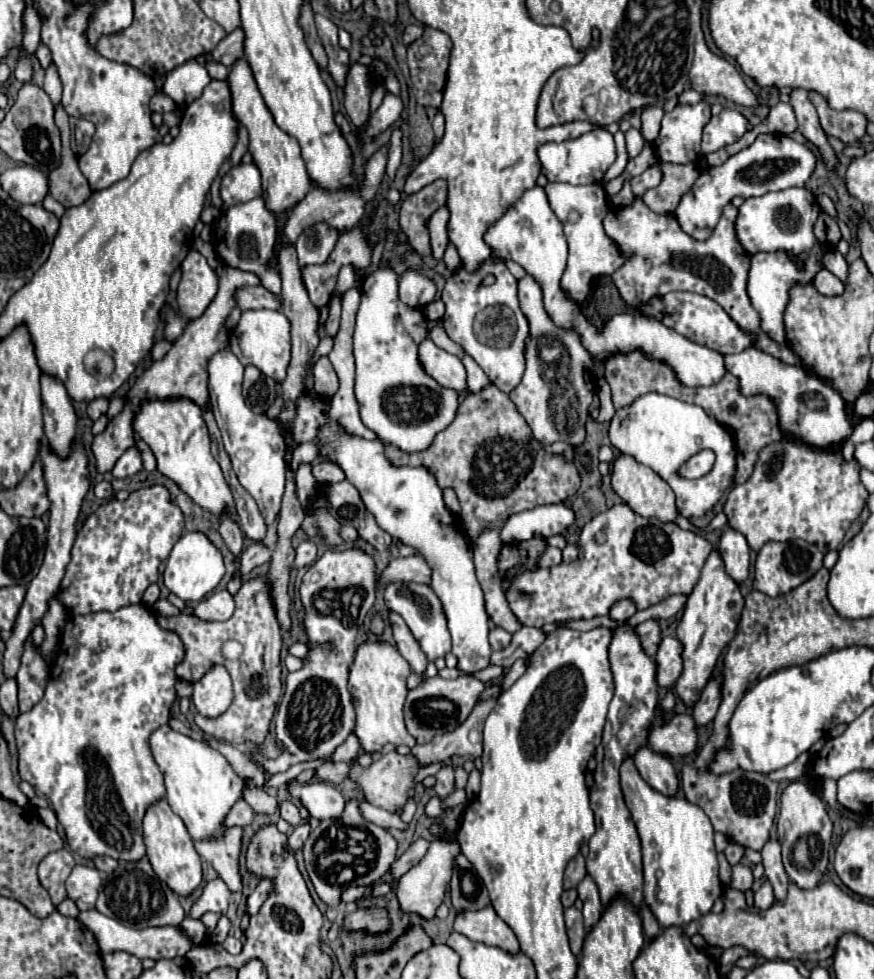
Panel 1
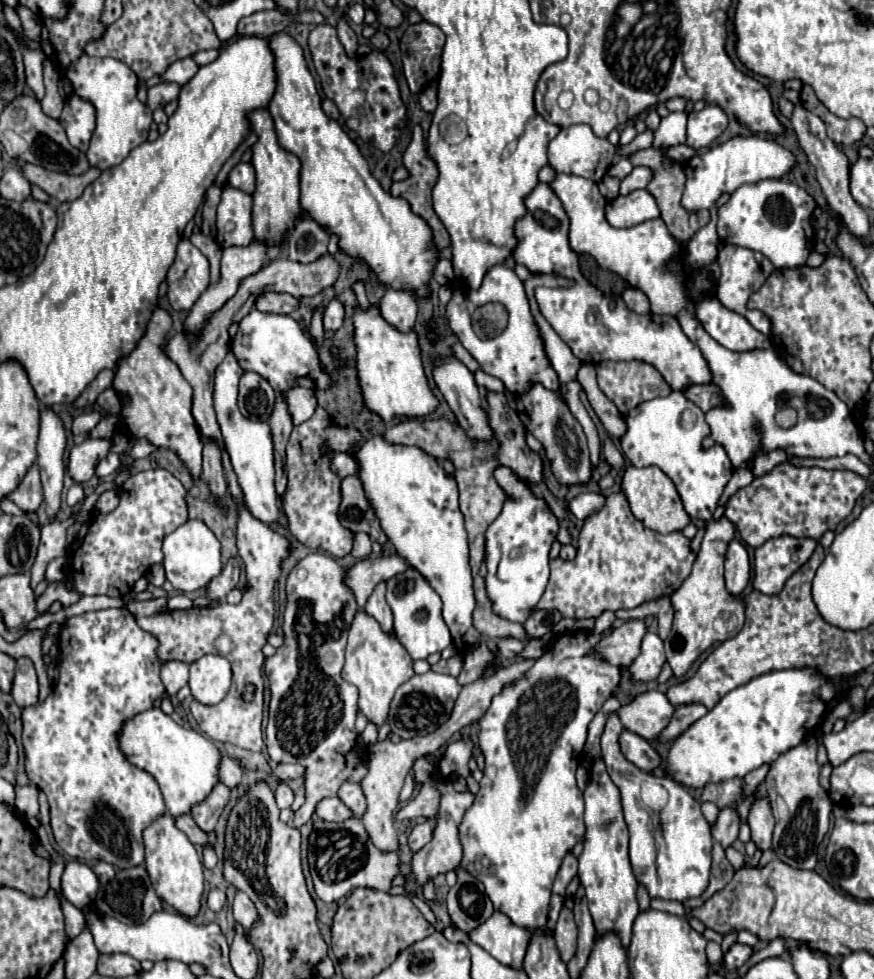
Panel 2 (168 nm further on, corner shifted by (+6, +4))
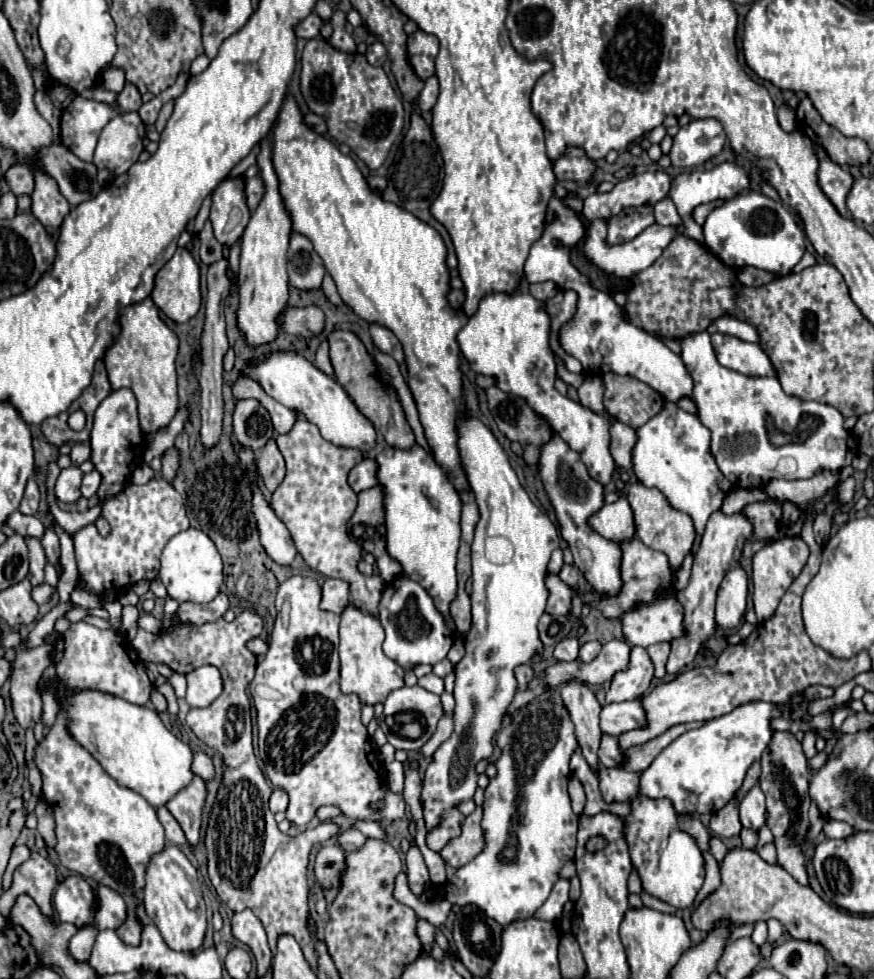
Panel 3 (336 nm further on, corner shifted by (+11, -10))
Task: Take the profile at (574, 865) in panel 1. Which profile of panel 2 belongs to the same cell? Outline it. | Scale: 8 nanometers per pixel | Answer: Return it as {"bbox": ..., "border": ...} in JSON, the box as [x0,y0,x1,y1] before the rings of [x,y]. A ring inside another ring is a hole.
{"bbox":[552,854,578,896],"border":[[[568,854],[568,856],[564,858],[560,870],[558,870],[558,876],[556,876],[556,880],[554,880],[554,888],[552,888],[552,892],[564,896],[566,886],[568,886],[570,880],[576,876],[576,872],[578,872],[578,860],[576,860],[572,854]]]}

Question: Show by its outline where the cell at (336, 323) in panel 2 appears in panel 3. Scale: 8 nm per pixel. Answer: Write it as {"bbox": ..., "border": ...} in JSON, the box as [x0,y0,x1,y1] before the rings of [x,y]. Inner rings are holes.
{"bbox":[315,340,333,376],"border":[[[323,340],[321,346],[317,348],[317,358],[315,358],[315,366],[319,370],[323,370],[325,374],[333,376],[333,368],[331,368],[331,362],[329,362],[329,342]]]}

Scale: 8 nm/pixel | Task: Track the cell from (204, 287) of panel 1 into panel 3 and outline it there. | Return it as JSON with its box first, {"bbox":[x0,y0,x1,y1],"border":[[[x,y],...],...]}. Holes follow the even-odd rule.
{"bbox":[151,248,201,322],"border":[[[177,248],[173,258],[159,270],[159,274],[155,278],[155,288],[151,292],[151,298],[157,304],[157,308],[167,318],[171,318],[173,322],[189,322],[197,314],[197,310],[201,306],[199,266],[197,266],[193,256],[185,248]]]}

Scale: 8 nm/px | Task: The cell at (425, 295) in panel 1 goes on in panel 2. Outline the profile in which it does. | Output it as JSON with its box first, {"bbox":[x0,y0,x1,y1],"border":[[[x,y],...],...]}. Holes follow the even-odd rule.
{"bbox":[380,290,418,330],"border":[[[388,290],[380,300],[380,314],[396,330],[412,330],[418,314],[416,298],[406,290]]]}

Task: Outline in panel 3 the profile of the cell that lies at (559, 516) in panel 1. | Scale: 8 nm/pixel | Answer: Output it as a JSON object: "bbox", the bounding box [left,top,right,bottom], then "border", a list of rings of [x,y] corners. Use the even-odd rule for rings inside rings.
{"bbox":[587,496,635,542],"border":[[[621,496],[613,504],[601,506],[601,510],[597,510],[595,514],[589,516],[589,522],[587,524],[599,536],[603,536],[607,540],[613,540],[613,542],[627,540],[627,536],[633,536],[635,534],[631,506],[629,506],[629,502],[627,502],[625,496]]]}

